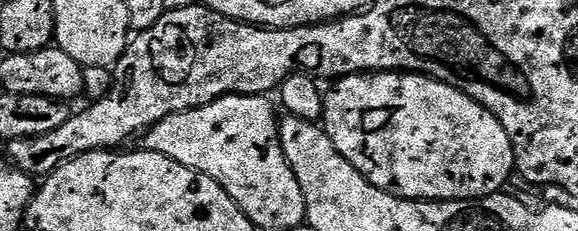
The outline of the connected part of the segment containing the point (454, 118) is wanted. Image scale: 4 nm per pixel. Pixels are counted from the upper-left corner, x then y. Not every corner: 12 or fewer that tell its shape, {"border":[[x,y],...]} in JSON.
{"border":[[413,72],[325,93],[332,146],[402,200],[503,191],[487,108]]}

